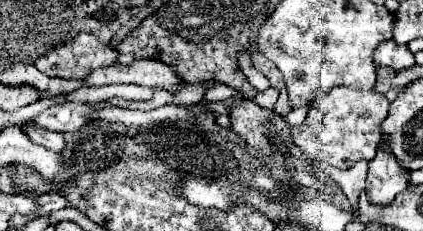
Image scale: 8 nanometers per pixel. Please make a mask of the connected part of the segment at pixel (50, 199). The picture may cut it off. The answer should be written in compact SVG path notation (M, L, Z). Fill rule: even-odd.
M46 193L46 195L40 195L40 197L38 197L38 203L42 205L42 209L40 209L38 215L48 215L48 213L54 211L54 209L66 207L66 199L64 199L62 195L58 195L58 193Z

